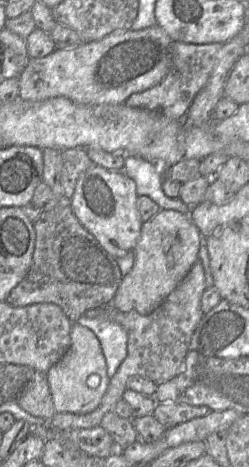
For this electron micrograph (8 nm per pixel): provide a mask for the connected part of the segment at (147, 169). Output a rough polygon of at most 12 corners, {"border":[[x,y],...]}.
{"border":[[126,156],[122,172],[161,210],[188,214],[191,208],[162,190],[162,169]]}

